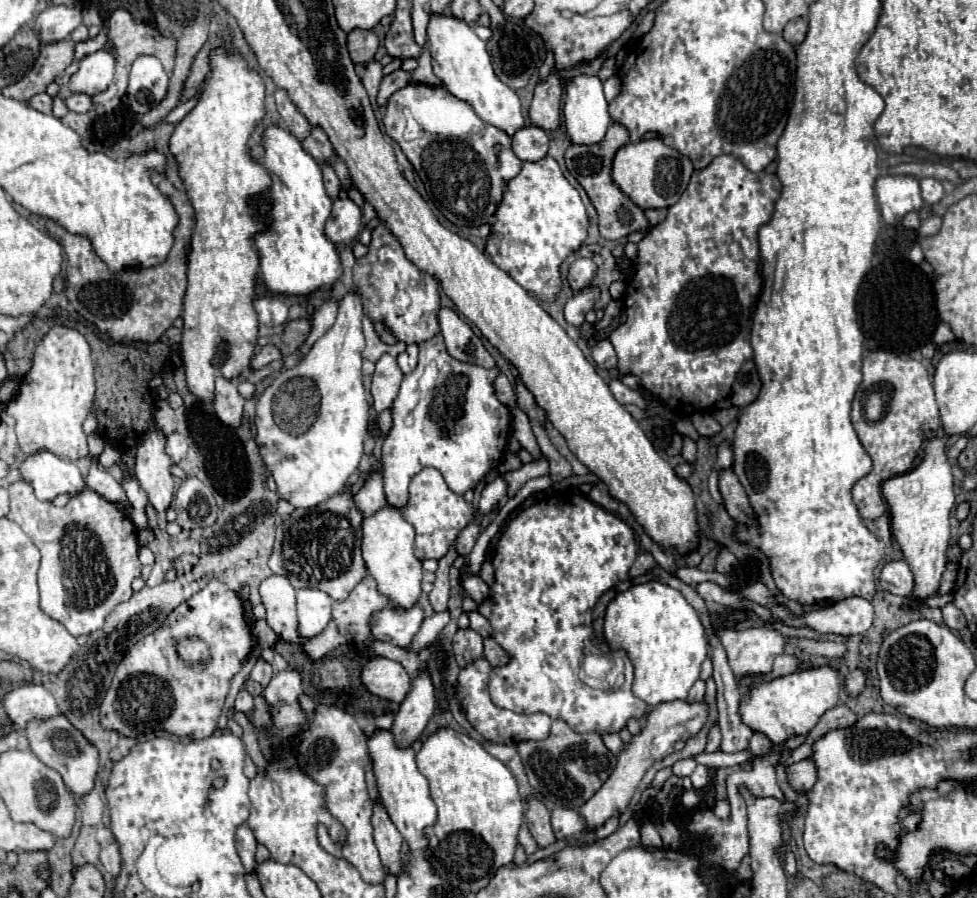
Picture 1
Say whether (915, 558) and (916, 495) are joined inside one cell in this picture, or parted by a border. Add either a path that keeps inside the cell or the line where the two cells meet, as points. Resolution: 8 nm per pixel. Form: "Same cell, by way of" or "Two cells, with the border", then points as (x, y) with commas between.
Same cell, by way of (917, 527)

